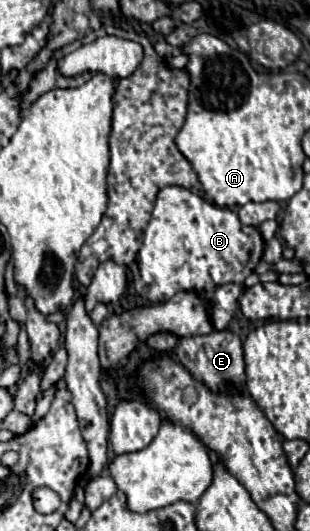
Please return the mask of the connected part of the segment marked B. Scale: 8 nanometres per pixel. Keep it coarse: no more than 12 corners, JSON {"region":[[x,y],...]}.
{"region":[[184,187],[158,193],[138,295],[244,283],[256,227]]}

